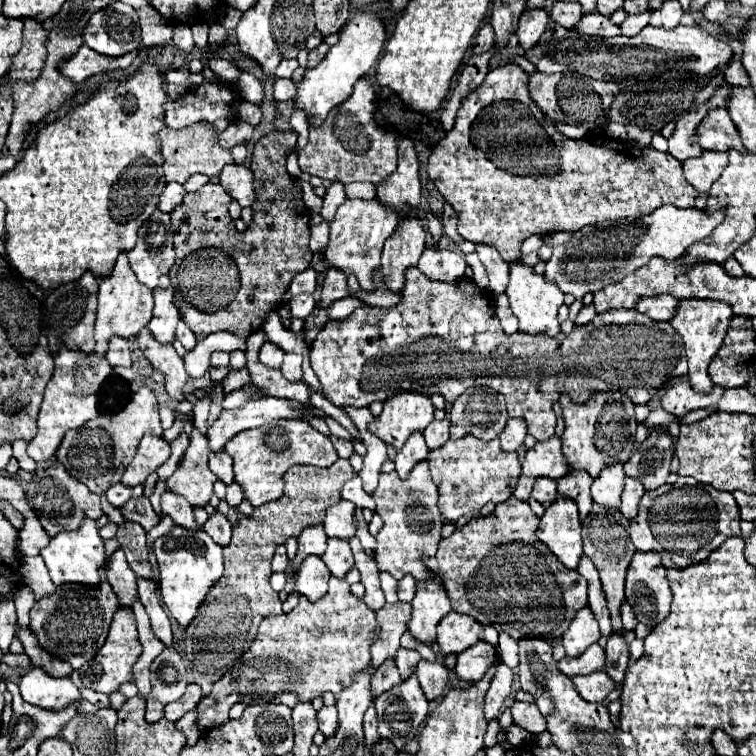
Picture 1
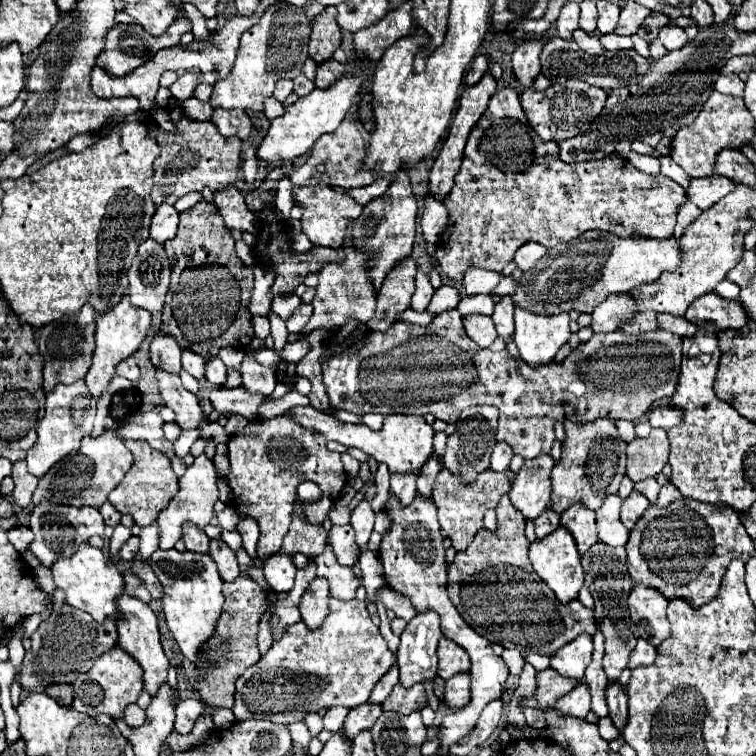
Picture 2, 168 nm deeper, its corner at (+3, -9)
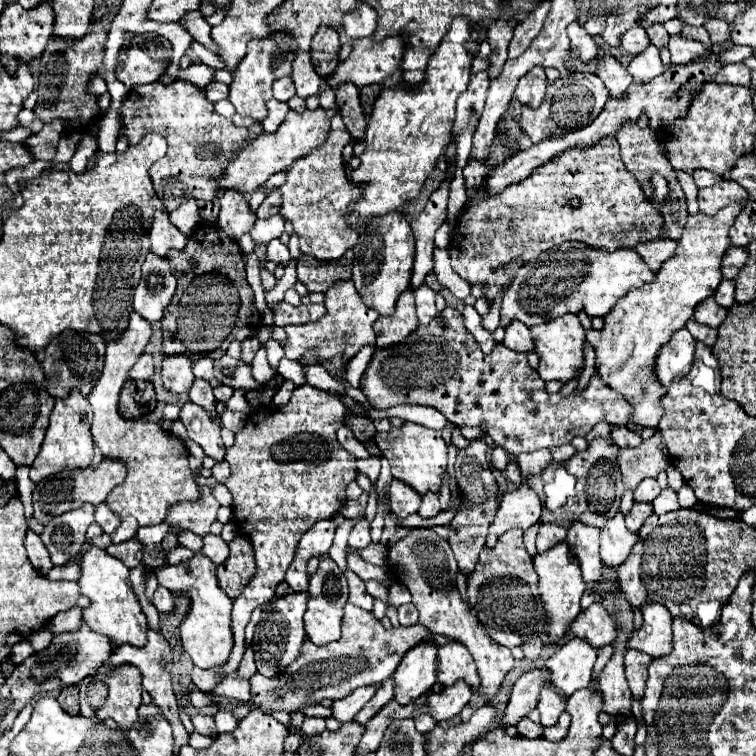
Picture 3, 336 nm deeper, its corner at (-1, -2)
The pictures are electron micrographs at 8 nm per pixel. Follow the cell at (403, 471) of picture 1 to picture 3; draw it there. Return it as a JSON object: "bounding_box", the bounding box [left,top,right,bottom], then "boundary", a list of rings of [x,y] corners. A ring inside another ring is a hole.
{"bounding_box":[390,480,420,520],"boundary":[[[392,480],[392,484],[390,484],[390,508],[392,508],[394,516],[404,520],[406,516],[418,512],[420,496],[412,488],[408,488],[408,484],[404,484],[400,480]]]}

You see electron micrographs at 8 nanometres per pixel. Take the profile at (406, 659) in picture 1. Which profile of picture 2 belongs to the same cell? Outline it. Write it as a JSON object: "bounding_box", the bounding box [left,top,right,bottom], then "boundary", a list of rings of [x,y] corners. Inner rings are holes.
{"bounding_box":[382,683,428,715],"boundary":[[[396,683],[396,687],[392,689],[392,695],[388,695],[388,699],[382,703],[384,711],[392,709],[392,711],[400,711],[404,715],[420,709],[424,703],[428,701],[424,685],[416,683],[410,689],[402,687],[402,683]]]}

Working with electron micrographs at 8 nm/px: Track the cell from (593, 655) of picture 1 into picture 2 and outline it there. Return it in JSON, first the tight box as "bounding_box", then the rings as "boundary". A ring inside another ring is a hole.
{"bounding_box":[522,669,578,707],"boundary":[[[546,669],[538,673],[538,693],[536,701],[522,701],[522,705],[528,707],[552,707],[556,699],[566,695],[570,689],[574,689],[578,683],[576,679],[564,679],[562,675],[556,675],[556,671]]]}

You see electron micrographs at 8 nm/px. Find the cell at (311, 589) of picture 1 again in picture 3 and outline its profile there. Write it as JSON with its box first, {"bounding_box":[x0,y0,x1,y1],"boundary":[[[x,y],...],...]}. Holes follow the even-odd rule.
{"bounding_box":[304,558,348,646],"boundary":[[[322,558],[318,570],[310,576],[310,590],[308,590],[308,610],[304,614],[304,630],[306,638],[312,640],[316,646],[336,642],[342,632],[342,618],[344,618],[344,604],[348,602],[348,584],[344,572],[336,566],[332,558]]]}

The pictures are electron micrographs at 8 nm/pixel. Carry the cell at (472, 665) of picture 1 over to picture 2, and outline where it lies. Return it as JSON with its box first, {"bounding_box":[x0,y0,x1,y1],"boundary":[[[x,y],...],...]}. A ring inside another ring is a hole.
{"bounding_box":[444,671,470,707],"boundary":[[[464,671],[462,675],[454,675],[452,679],[446,681],[444,701],[450,707],[464,707],[470,701],[470,679],[468,679],[468,671]]]}

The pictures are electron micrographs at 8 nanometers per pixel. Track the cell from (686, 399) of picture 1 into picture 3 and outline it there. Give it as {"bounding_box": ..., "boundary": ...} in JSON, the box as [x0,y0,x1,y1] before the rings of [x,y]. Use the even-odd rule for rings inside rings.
{"bounding_box":[586,204,742,428],"boundary":[[[728,204],[716,216],[706,216],[702,212],[688,216],[682,240],[678,242],[674,256],[664,262],[656,280],[620,298],[614,310],[604,318],[606,324],[602,332],[586,332],[586,338],[596,352],[598,376],[612,390],[620,392],[634,408],[630,424],[642,428],[658,426],[662,418],[660,398],[667,394],[667,390],[661,386],[654,372],[656,356],[670,336],[676,330],[682,330],[688,320],[692,320],[694,308],[712,296],[722,282],[720,262],[730,246],[728,232],[740,210],[742,204]]]}

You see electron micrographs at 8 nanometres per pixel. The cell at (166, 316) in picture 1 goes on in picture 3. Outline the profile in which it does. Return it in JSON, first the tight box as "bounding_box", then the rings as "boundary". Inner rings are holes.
{"bounding_box":[162,356,194,394],"boundary":[[[164,356],[162,360],[162,386],[172,394],[188,394],[194,384],[192,362],[188,356]]]}

